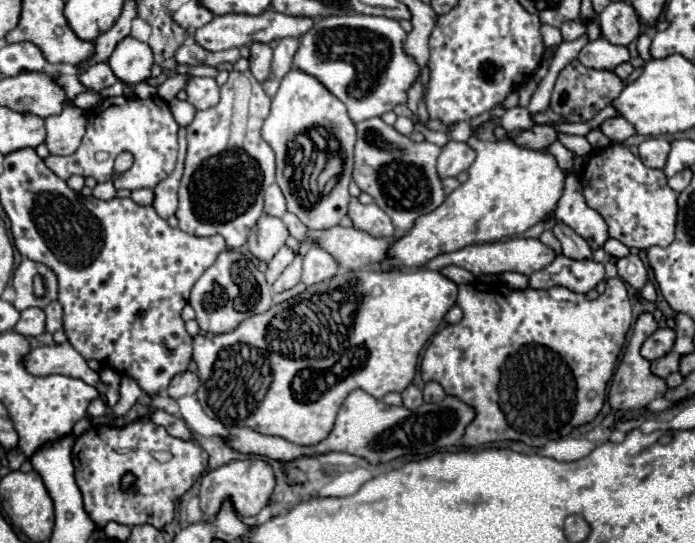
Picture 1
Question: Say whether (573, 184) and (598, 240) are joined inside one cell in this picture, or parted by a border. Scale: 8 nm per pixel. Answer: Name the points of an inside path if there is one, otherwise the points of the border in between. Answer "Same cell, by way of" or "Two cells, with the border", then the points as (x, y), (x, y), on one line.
Same cell, by way of (570, 195), (578, 201), (583, 219), (599, 233)

